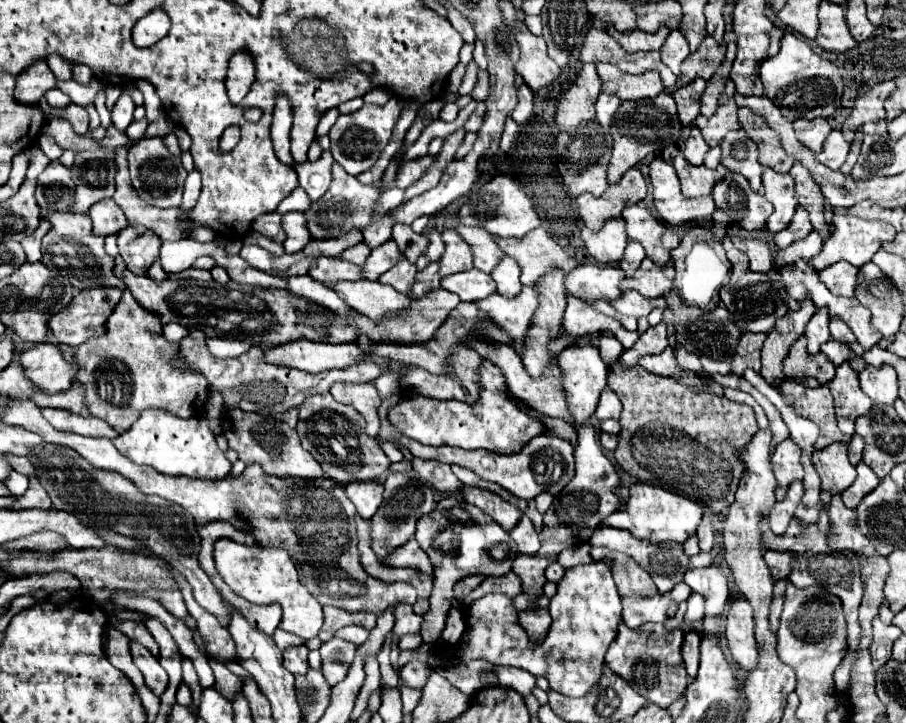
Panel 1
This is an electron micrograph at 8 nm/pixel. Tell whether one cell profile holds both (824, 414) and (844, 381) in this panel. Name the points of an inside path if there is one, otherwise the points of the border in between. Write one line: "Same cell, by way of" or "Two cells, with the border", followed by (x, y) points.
Two cells, with the border (828, 383), (832, 397), (834, 398), (834, 409), (836, 412), (836, 421), (838, 422), (838, 427), (848, 437)

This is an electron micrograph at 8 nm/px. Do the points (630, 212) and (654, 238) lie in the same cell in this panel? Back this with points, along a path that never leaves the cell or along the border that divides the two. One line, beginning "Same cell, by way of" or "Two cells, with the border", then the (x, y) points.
Same cell, by way of (642, 230)

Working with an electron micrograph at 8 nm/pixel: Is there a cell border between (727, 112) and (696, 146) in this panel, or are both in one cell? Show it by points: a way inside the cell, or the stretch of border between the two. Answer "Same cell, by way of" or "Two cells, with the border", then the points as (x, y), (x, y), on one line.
Two cells, with the border (693, 124), (699, 127), (700, 133), (703, 135), (703, 138), (708, 142), (708, 145), (710, 147)

